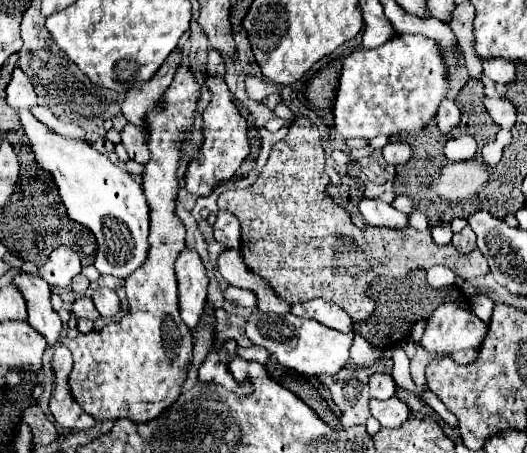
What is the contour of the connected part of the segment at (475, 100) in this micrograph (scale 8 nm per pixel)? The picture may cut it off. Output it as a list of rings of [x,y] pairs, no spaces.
[[[472,53],[470,57],[464,57],[466,59],[466,67],[470,71],[470,81],[458,91],[456,95],[456,105],[458,109],[462,111],[460,115],[460,123],[458,127],[452,131],[452,135],[462,135],[462,133],[468,133],[476,139],[478,143],[478,149],[482,149],[482,145],[490,139],[496,137],[498,133],[498,125],[492,121],[492,117],[488,115],[482,99],[482,83],[480,83],[480,59],[476,59],[476,55]]]

